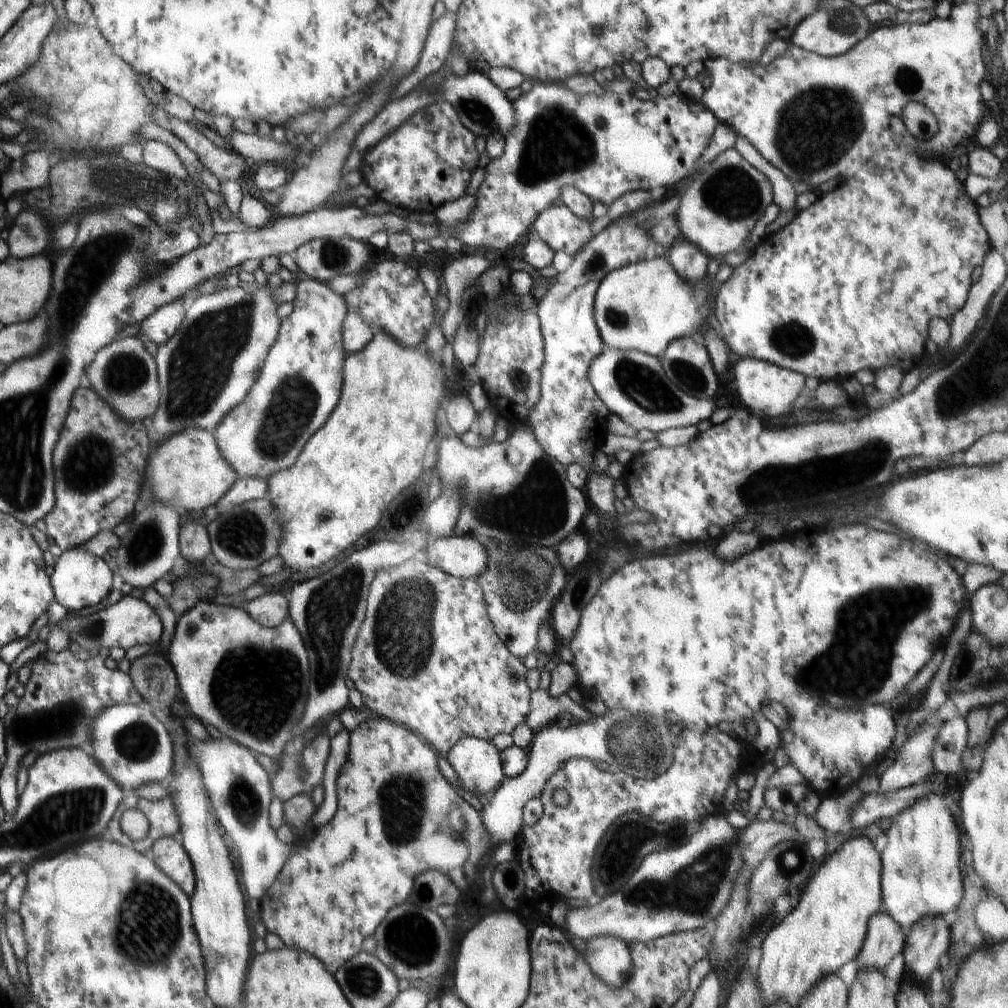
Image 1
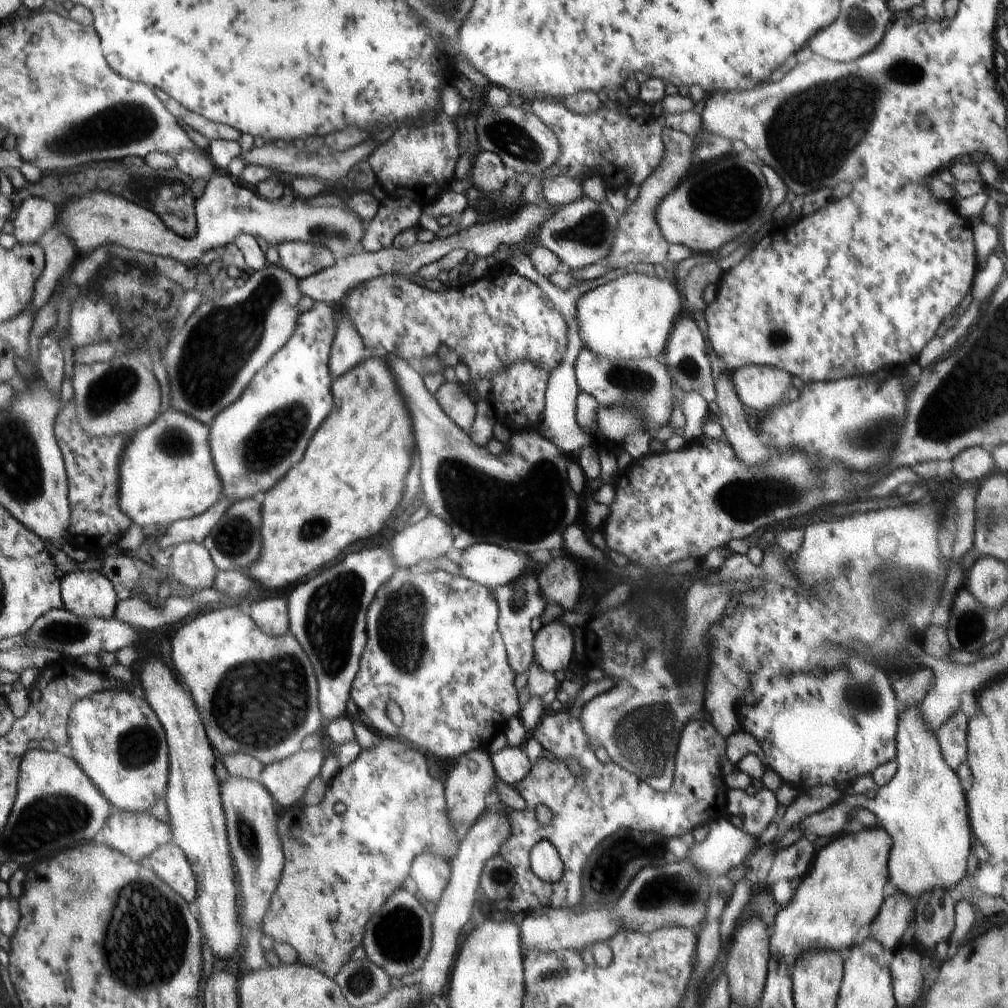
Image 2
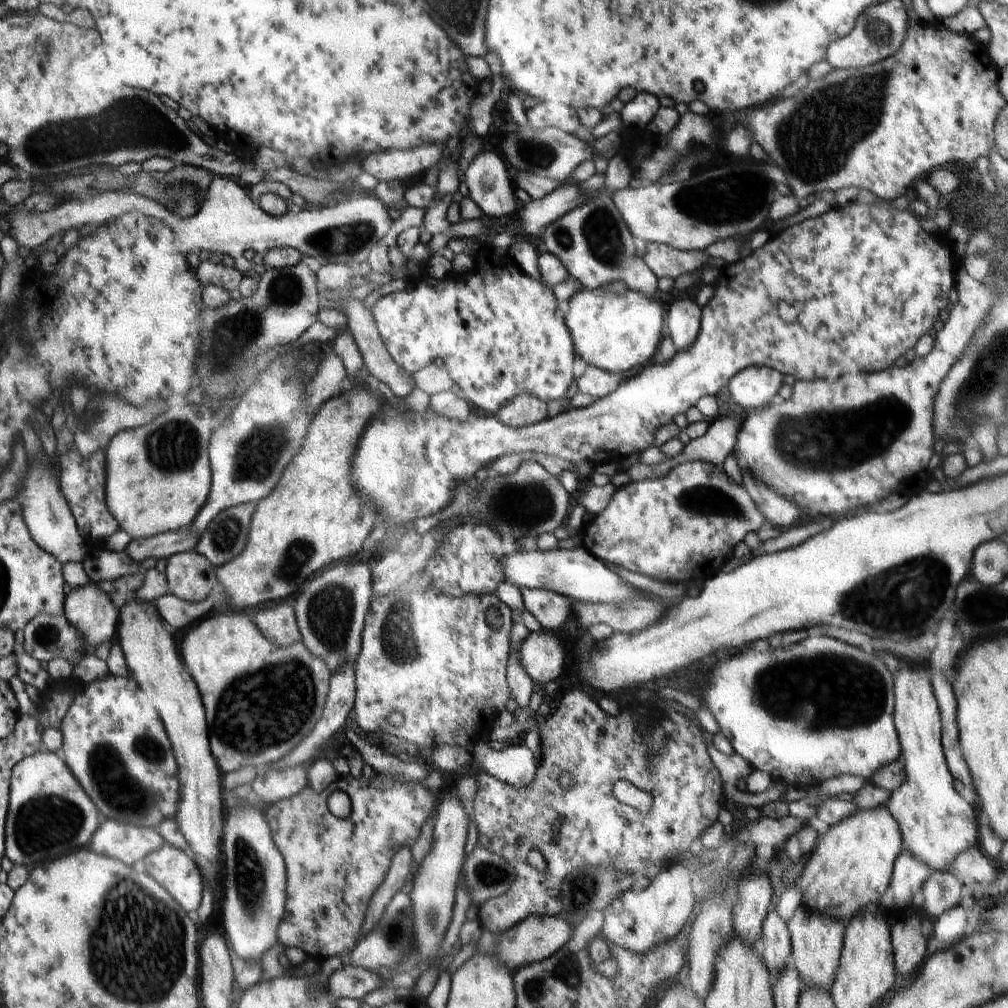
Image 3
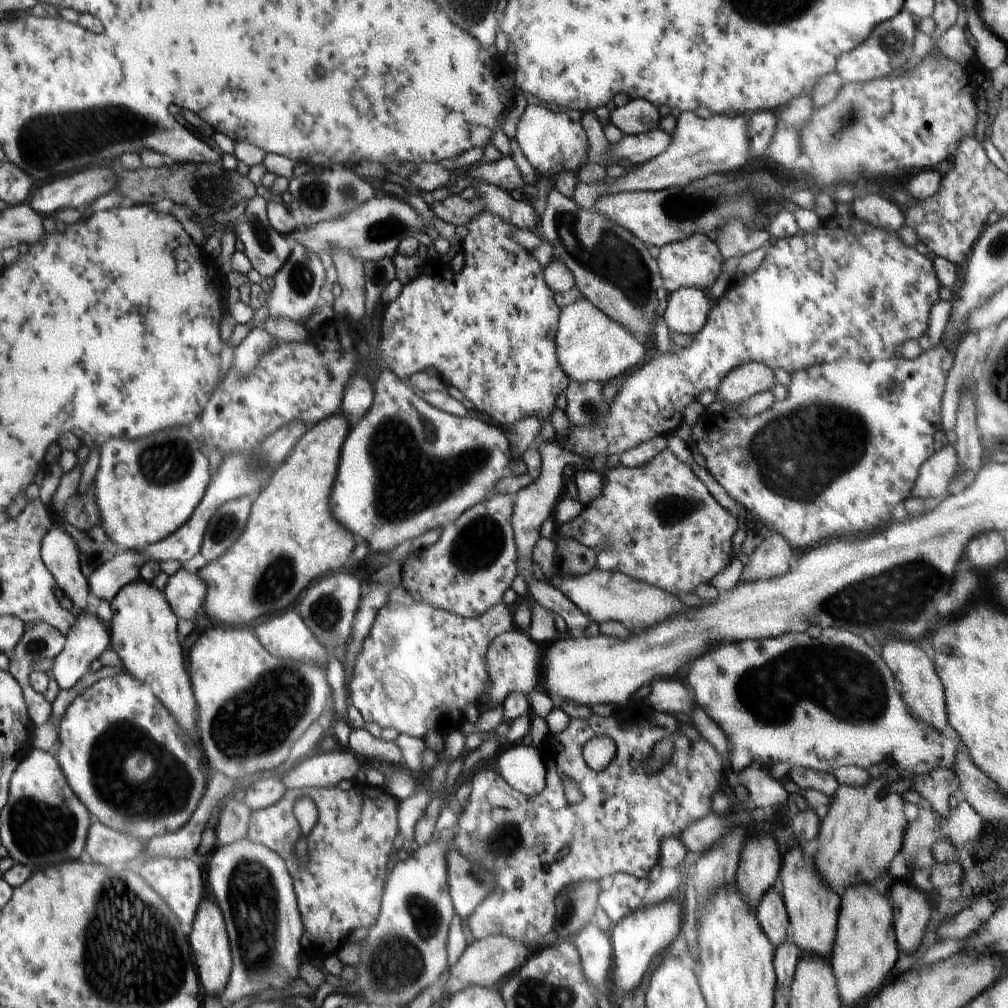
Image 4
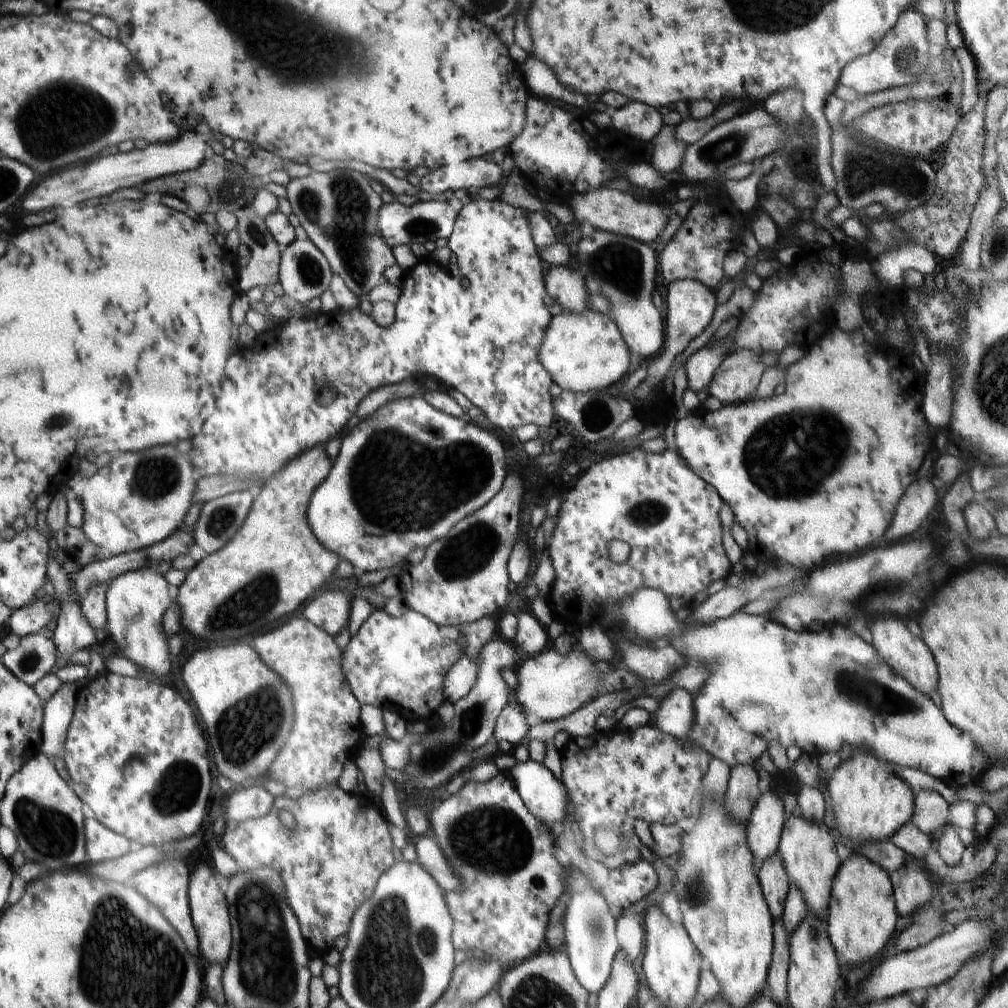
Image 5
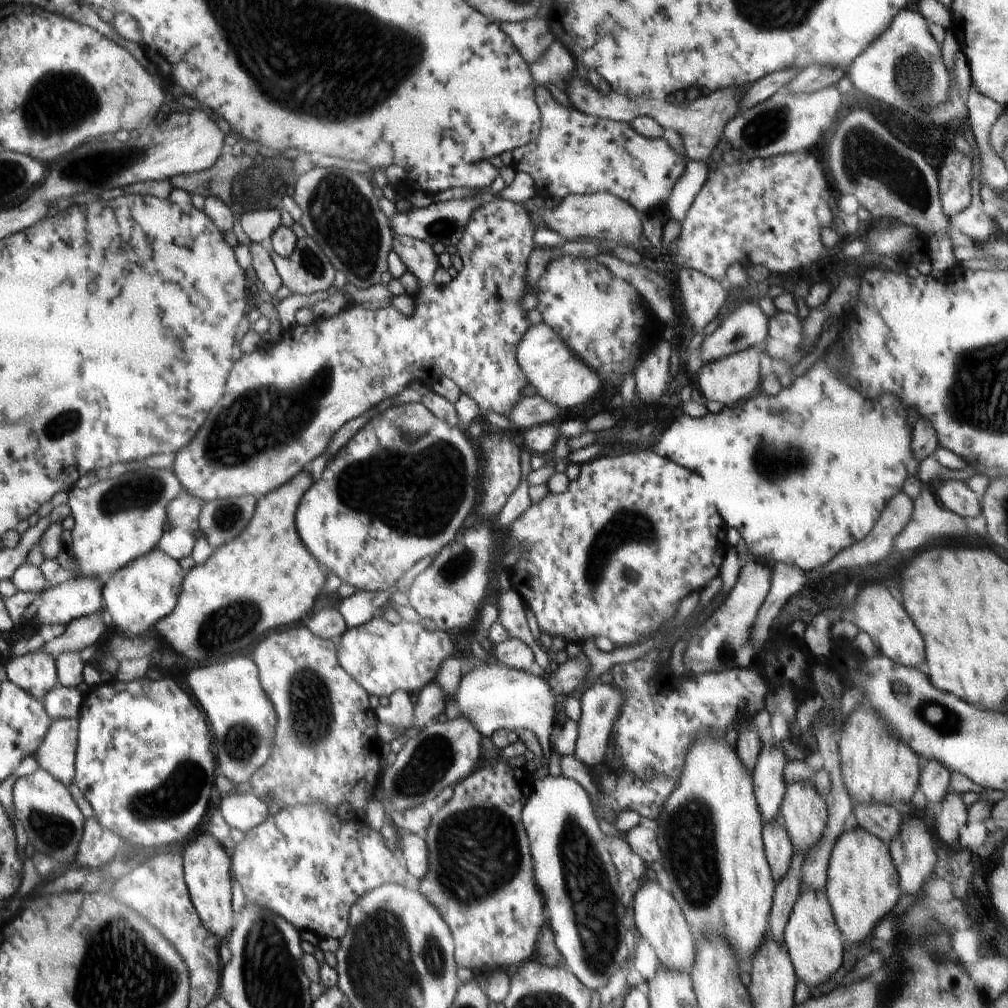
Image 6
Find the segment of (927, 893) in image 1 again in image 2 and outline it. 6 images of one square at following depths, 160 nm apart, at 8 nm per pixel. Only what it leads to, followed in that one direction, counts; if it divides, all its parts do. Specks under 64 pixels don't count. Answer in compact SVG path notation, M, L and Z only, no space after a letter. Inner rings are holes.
M919 704L906 710L899 709L899 719L896 735L897 771L894 778L881 786L874 798L866 795L843 792L842 804L847 810L866 808L877 818L877 825L882 827L893 838L889 854L888 870L890 889L902 891L917 898L923 892L935 888L954 888L962 876L966 875L967 858L972 848L972 834L968 824L966 792L961 787L958 775L944 762L938 739L925 723L919 713Z

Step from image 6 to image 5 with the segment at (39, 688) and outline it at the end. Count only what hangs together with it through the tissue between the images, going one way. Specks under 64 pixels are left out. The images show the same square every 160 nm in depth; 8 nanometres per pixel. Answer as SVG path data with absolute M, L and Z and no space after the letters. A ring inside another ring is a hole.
M42 633L22 637L17 648L1 656L1 663L22 682L33 687L54 671L56 659L57 646Z

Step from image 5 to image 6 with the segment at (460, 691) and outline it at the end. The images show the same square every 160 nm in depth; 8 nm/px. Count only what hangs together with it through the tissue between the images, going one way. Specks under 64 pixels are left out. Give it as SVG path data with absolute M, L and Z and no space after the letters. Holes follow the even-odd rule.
M432 682L419 692L418 698L414 707L411 726L421 731L432 724L436 718L440 718L445 707L446 694L438 685Z

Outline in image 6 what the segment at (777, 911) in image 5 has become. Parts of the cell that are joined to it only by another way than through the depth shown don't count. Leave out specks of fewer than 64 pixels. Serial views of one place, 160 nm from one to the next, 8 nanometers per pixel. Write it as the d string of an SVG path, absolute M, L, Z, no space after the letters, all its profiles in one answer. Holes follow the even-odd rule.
M780 816L763 823L763 845L773 879L775 883L779 883L779 880L789 871L795 852L795 846Z

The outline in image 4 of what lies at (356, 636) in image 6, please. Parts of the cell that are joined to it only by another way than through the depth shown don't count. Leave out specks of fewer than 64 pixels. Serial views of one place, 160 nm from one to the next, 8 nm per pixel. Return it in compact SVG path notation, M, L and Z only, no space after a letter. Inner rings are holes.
M414 601L408 607L388 602L378 609L361 651L354 659L351 677L346 681L350 700L365 722L376 722L383 729L393 728L399 734L425 741L428 732L436 732L443 737L459 731L466 720L465 704L474 702L477 706L478 697L488 686L485 665L487 648L499 634L513 628L513 616L503 602L471 619L434 608L422 601Z

